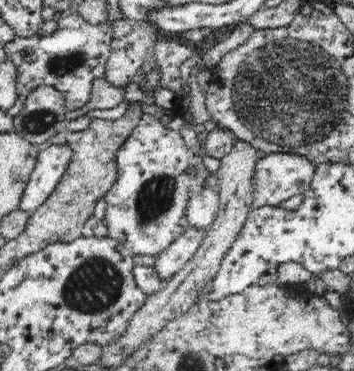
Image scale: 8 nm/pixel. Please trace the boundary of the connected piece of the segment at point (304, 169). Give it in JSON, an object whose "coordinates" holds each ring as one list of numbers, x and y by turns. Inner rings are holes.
{"coordinates":[[271,153,257,161,252,176,252,206,278,207,281,202,304,194,310,188,310,180,315,172,315,167,306,157,290,153]]}

